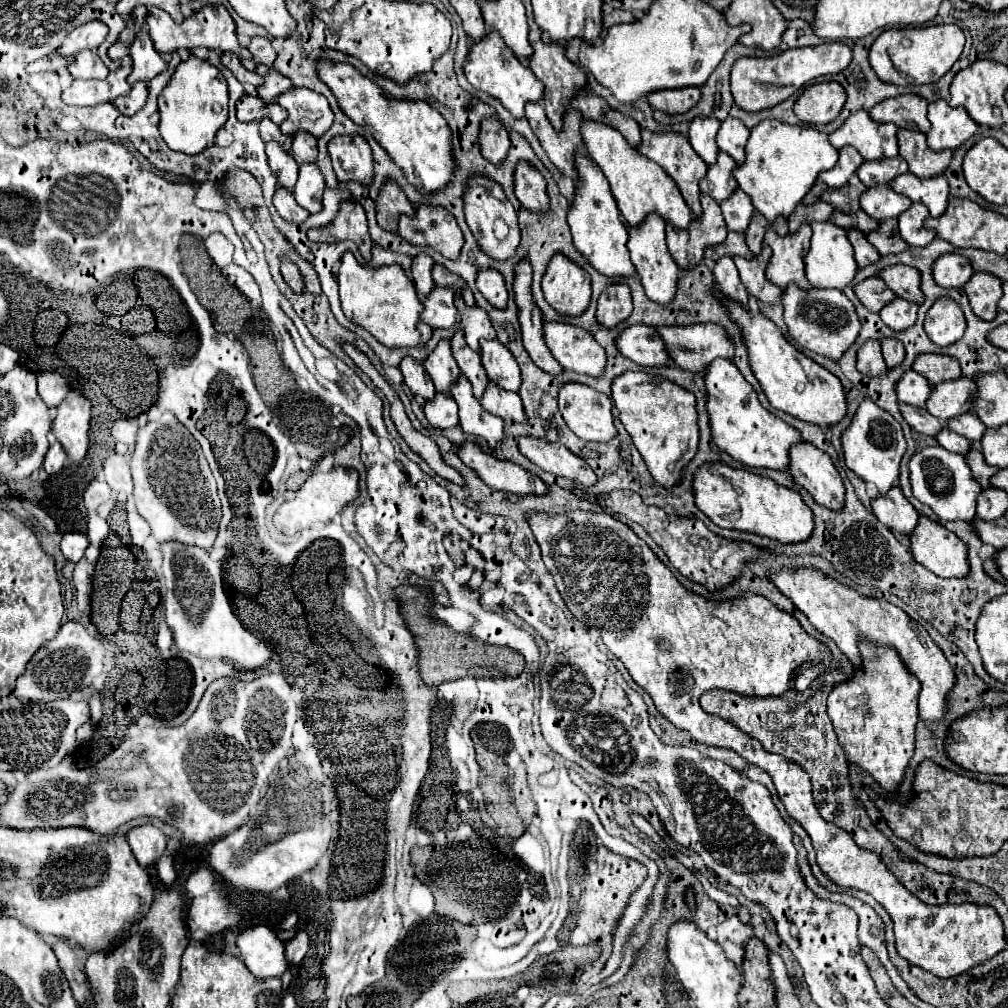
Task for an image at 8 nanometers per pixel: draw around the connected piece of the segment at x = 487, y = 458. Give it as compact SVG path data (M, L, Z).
M466 443L460 447L458 457L468 465L476 475L492 489L496 491L506 491L514 495L538 495L544 497L548 493L548 485L522 469L516 463L510 461L500 461L488 453L484 453L478 445Z

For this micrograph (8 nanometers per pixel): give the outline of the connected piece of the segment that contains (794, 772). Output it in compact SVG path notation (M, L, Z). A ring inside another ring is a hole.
M726 743L724 747L734 749L740 757L748 763L762 767L770 773L778 797L784 803L788 815L802 825L802 829L810 835L812 845L816 849L816 863L826 873L826 877L838 885L840 889L852 889L858 883L858 889L870 893L892 917L894 921L894 937L896 937L896 951L912 965L918 965L936 977L948 979L956 977L978 963L984 963L1006 949L1006 935L1002 927L1000 915L990 905L976 905L976 903L960 903L960 905L926 905L918 897L914 897L906 887L900 885L898 879L886 869L886 865L870 851L858 847L850 835L824 821L818 813L818 807L812 799L812 787L808 775L792 761L768 753L762 747L732 747Z

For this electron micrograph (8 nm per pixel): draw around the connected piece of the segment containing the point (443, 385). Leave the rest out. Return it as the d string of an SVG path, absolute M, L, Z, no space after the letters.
M440 341L438 347L430 353L430 357L424 363L428 375L434 381L436 393L442 395L450 395L450 389L454 387L454 383L460 377L460 369L456 365L456 359L452 357L450 351L450 343L448 341Z

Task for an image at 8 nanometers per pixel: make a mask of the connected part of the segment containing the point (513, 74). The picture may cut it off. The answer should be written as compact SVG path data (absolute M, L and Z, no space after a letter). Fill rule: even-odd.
M488 31L488 35L480 43L472 45L464 63L464 73L474 89L486 91L490 97L498 99L516 119L524 117L524 107L528 103L542 103L544 95L542 81L536 79L536 75L528 69L528 65L524 65L512 55L512 51L502 43L496 31Z

